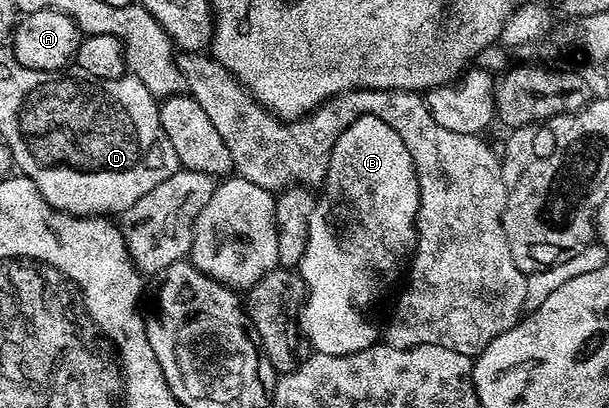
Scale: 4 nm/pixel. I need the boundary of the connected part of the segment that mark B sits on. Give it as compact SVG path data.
M370 113L363 114L342 131L329 152L329 166L309 220L307 251L303 251L299 266L306 295L297 315L297 324L304 340L306 337L316 352L341 355L378 344L379 329L373 326L365 312L376 303L377 297L384 295L397 272L400 269L402 272L403 262L412 258L417 248L418 211L419 179L407 143L403 143L399 131L387 127L383 119Z

